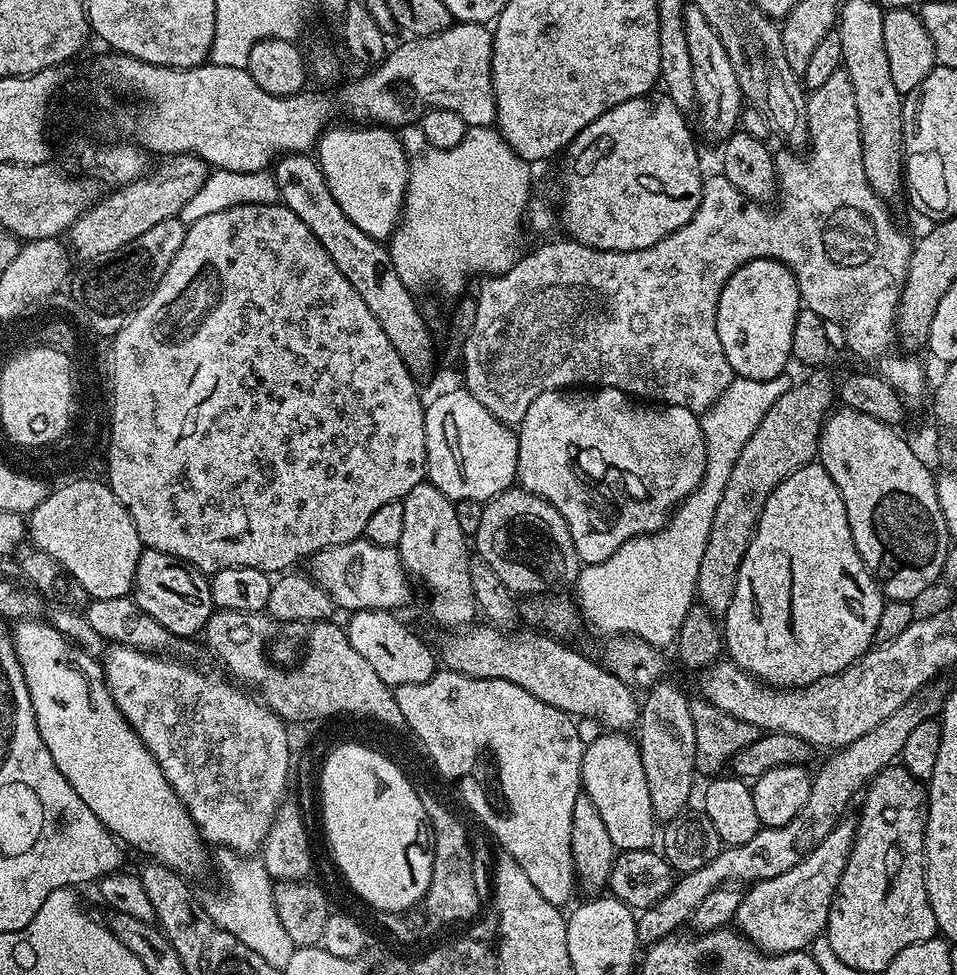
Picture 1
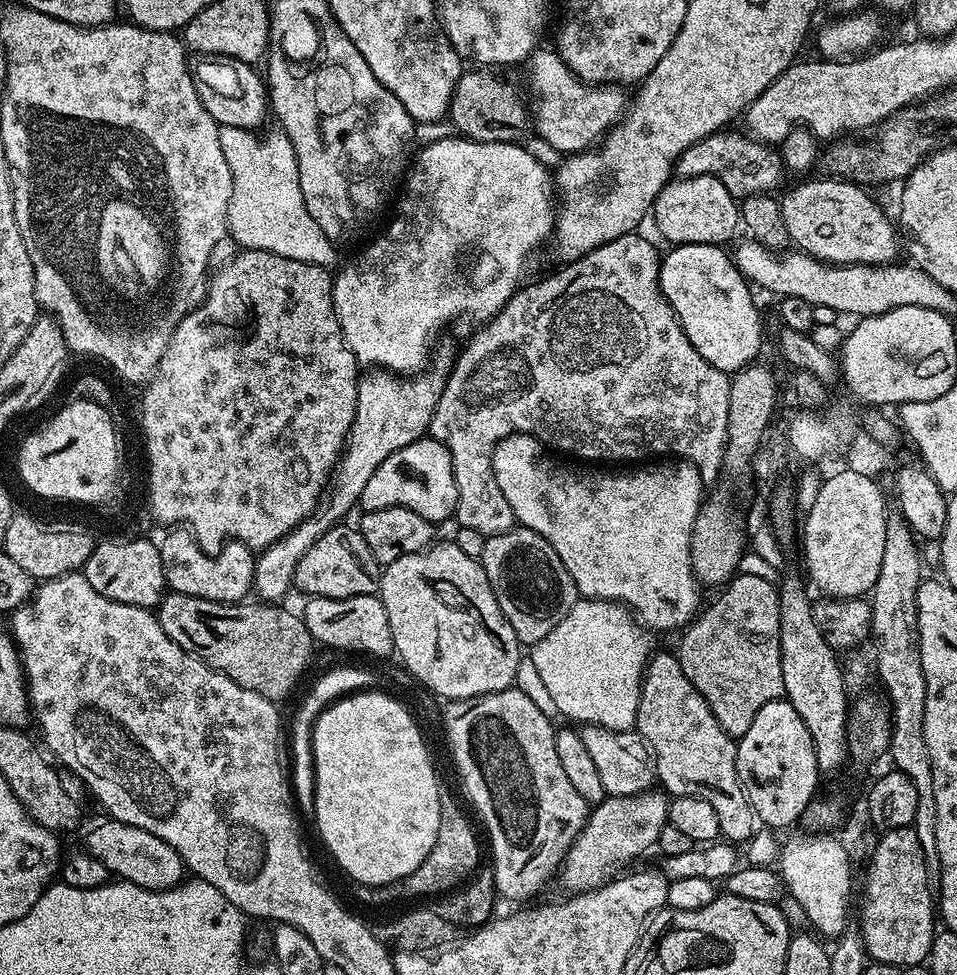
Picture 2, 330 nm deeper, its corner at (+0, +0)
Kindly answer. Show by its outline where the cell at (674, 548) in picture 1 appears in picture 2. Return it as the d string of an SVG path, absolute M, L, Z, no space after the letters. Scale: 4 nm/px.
M577 599L576 605L566 614L566 618L562 618L562 622L558 622L558 626L554 626L554 630L550 630L550 634L546 634L546 638L542 638L538 643L531 645L530 655L534 660L535 669L538 670L539 677L542 678L543 685L547 687L547 692L554 698L558 713L561 717L569 716L577 725L597 724L606 730L621 730L622 722L620 720L635 721L638 714L638 702L640 701L640 685L644 682L644 666L648 662L649 656L653 655L652 648L653 637L650 635L649 629L639 623L627 608L622 604L615 604L613 600L586 600Z

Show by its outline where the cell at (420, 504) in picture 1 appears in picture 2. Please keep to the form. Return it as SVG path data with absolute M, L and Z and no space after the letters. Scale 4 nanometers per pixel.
M455 542L433 543L431 548L406 554L383 565L378 595L390 618L390 634L394 638L394 652L405 672L412 675L417 685L444 702L465 700L482 694L494 694L515 685L515 674L522 655L522 645L510 622L494 598L490 578L479 560L458 550Z

